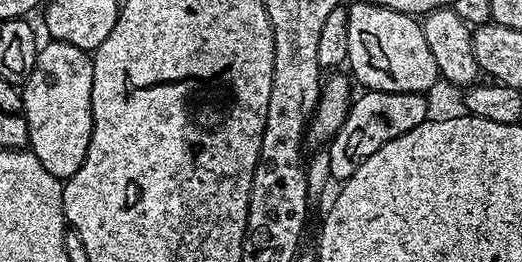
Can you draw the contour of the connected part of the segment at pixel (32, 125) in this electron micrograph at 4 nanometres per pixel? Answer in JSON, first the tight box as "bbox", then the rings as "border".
{"bbox":[20,39,93,182],"border":[[[55,39],[48,43],[40,45],[35,66],[20,89],[21,108],[27,118],[28,151],[39,158],[47,174],[64,182],[73,177],[79,166],[83,166],[83,158],[91,142],[93,61],[90,53],[74,44]]]}

